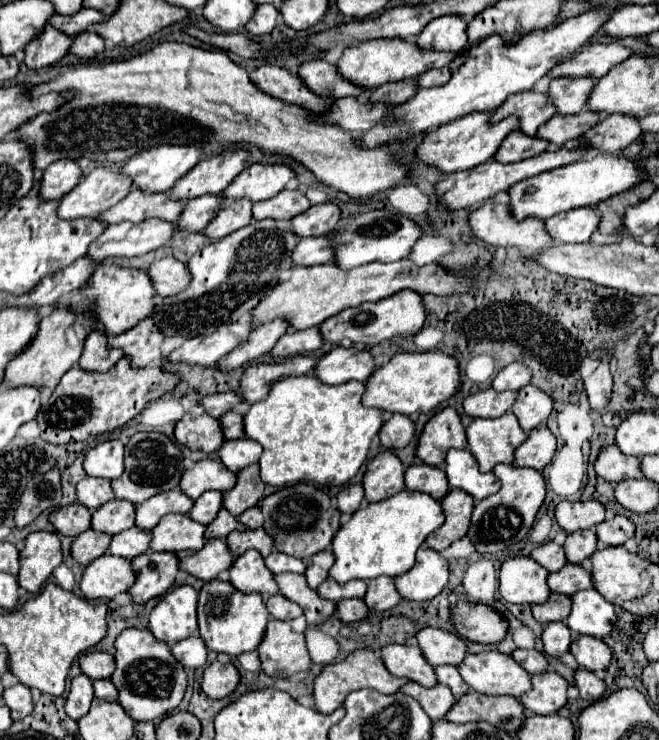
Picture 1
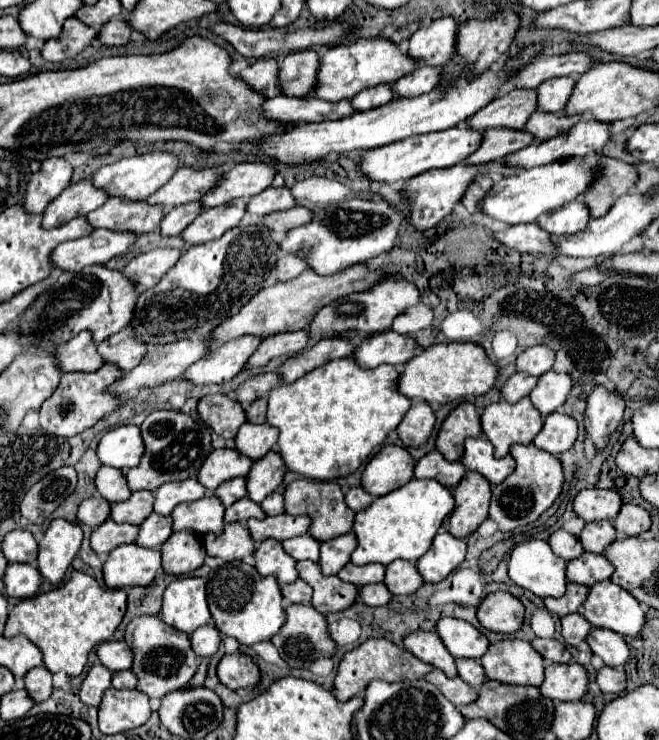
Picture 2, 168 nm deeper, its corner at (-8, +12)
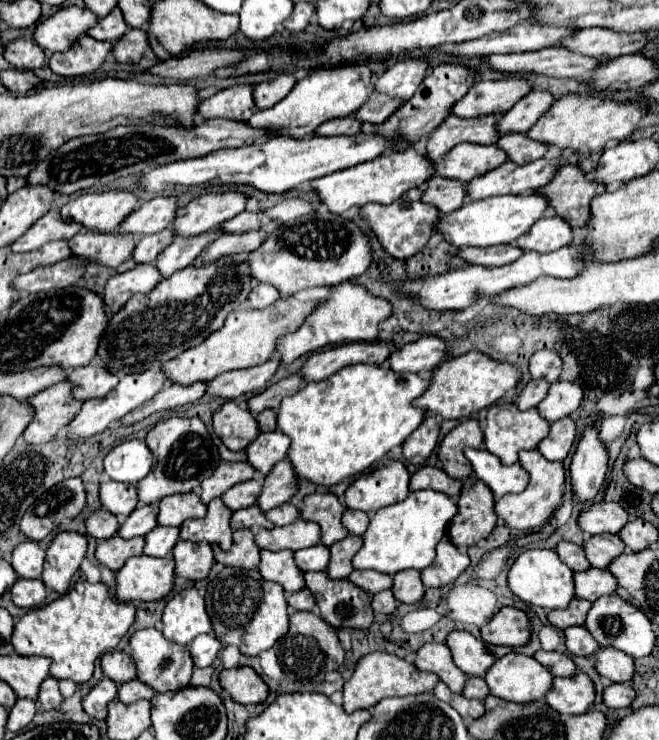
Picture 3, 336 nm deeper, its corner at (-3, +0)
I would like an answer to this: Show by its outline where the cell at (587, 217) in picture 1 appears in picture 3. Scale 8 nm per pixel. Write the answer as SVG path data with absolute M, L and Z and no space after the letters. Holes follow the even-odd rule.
M550 216L538 220L534 228L526 236L520 236L516 244L522 250L536 250L536 252L554 252L572 242L572 228L560 216Z

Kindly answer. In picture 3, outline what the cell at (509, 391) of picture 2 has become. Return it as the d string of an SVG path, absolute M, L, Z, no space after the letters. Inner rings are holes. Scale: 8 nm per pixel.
M530 380L530 382L522 388L520 396L516 398L516 406L518 406L520 410L528 410L528 408L538 406L538 402L542 402L542 398L546 396L548 386L550 386L550 384L548 384L546 380Z

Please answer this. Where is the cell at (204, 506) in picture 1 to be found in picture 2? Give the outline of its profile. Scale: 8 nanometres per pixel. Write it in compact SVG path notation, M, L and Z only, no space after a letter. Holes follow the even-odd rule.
M245 478L227 480L227 482L223 482L223 484L215 490L215 496L221 498L221 502L223 502L225 508L229 508L235 500L247 496L247 480L245 480Z

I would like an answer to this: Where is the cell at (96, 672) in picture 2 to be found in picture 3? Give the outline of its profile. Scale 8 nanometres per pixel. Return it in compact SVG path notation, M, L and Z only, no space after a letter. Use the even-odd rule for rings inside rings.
M102 678L88 696L82 698L84 712L94 718L94 720L104 720L106 718L106 706L116 698L116 684L110 678Z

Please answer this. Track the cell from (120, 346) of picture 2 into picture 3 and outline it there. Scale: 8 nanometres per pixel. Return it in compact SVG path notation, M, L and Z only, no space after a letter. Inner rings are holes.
M100 360L82 368L68 370L68 380L76 384L74 396L78 400L102 398L118 384L118 376L112 374Z

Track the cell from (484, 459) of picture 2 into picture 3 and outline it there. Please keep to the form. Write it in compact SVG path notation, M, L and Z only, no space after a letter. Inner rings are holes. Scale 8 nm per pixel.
M466 448L466 458L472 464L474 476L482 480L496 498L510 492L522 492L528 484L528 474L522 470L520 464L504 466L494 454L472 448Z

